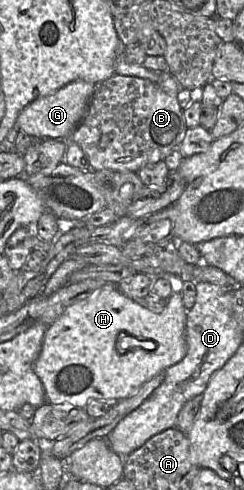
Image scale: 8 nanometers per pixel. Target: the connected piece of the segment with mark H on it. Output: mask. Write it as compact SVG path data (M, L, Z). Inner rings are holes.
M174 282L176 291L167 299L161 313L154 313L124 295L116 284L106 283L88 297L69 306L46 329L34 370L43 383L48 403L70 403L84 408L94 398L125 398L185 357L187 310L182 301L182 282ZM121 332L139 340L153 340L157 347L146 350L131 346L124 350L127 336L122 340L120 348L118 336Z

